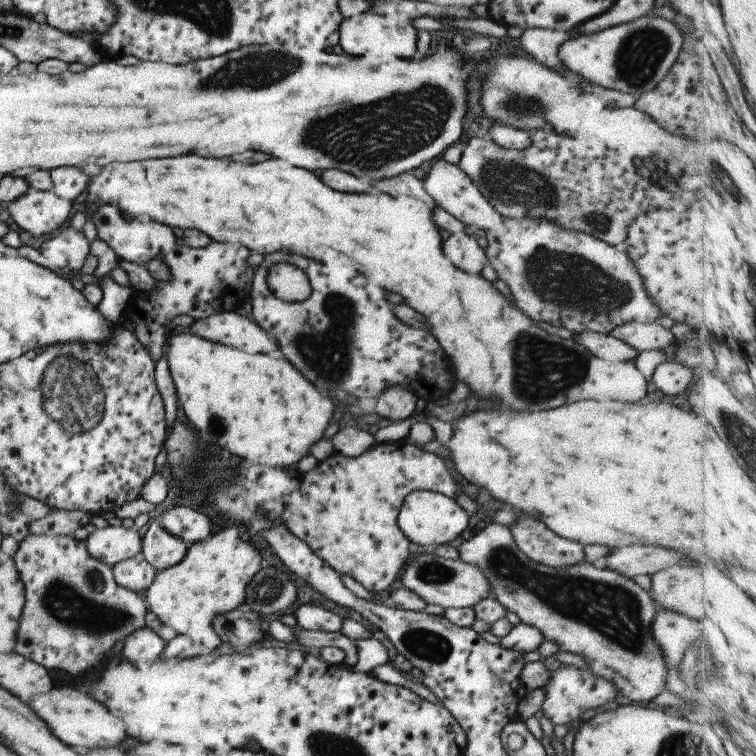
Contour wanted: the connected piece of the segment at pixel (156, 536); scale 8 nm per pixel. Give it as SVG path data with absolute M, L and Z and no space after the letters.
M159 520L151 522L141 542L146 562L157 572L179 564L186 557L189 548L180 538L166 533L166 530L161 528Z

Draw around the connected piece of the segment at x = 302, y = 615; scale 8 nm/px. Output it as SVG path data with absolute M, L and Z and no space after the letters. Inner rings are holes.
M303 605L294 614L298 621L297 626L306 631L341 632L343 619L330 610L320 606Z

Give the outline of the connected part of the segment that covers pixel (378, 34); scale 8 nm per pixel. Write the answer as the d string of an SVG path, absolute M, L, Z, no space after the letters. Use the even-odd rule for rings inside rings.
M362 12L345 19L339 29L339 45L348 56L366 56L368 52L382 52L384 58L414 58L418 46L418 32L412 24L392 24L384 16L374 16L370 12Z

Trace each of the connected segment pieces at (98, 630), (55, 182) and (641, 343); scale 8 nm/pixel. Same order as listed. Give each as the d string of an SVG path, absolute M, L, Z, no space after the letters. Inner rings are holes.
M29 535L19 544L14 565L25 587L24 612L17 633L16 652L48 671L59 669L65 671L70 678L88 673L118 642L146 626L146 601L136 592L119 586L114 579L112 568L87 554L84 541L75 540L71 535ZM62 624L74 630L74 642L70 646L64 646L66 652L46 646L48 632L58 632Z
M56 168L49 171L52 191L61 198L73 202L87 190L90 176L78 168Z
M634 321L616 326L609 334L632 346L638 353L644 350L668 351L673 348L674 335L670 329L660 324Z

